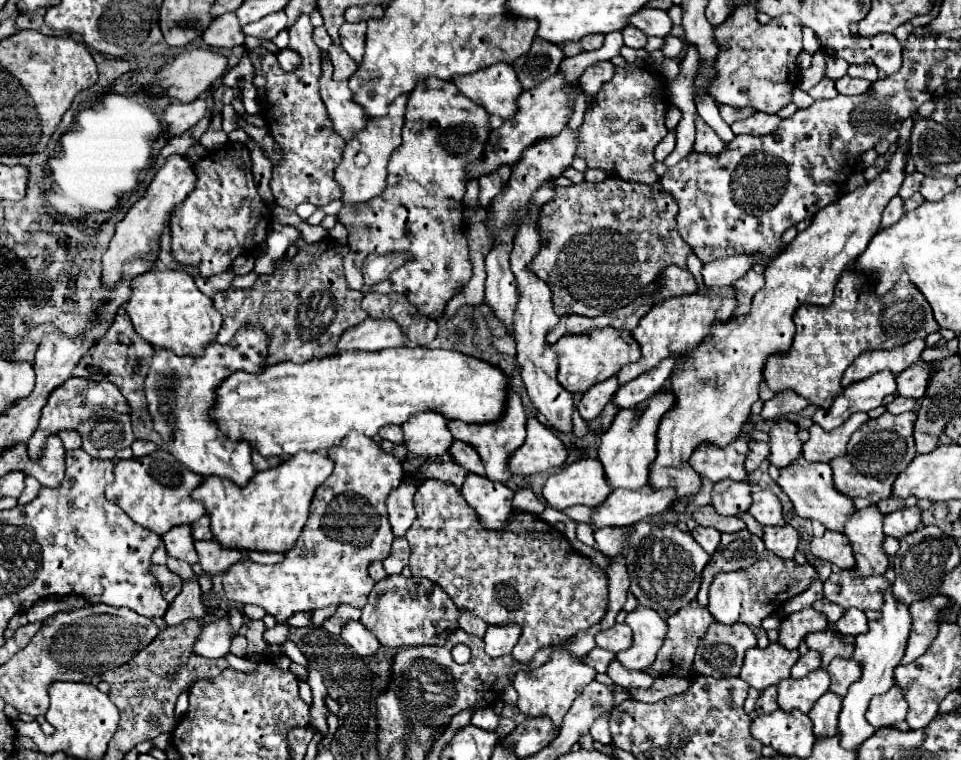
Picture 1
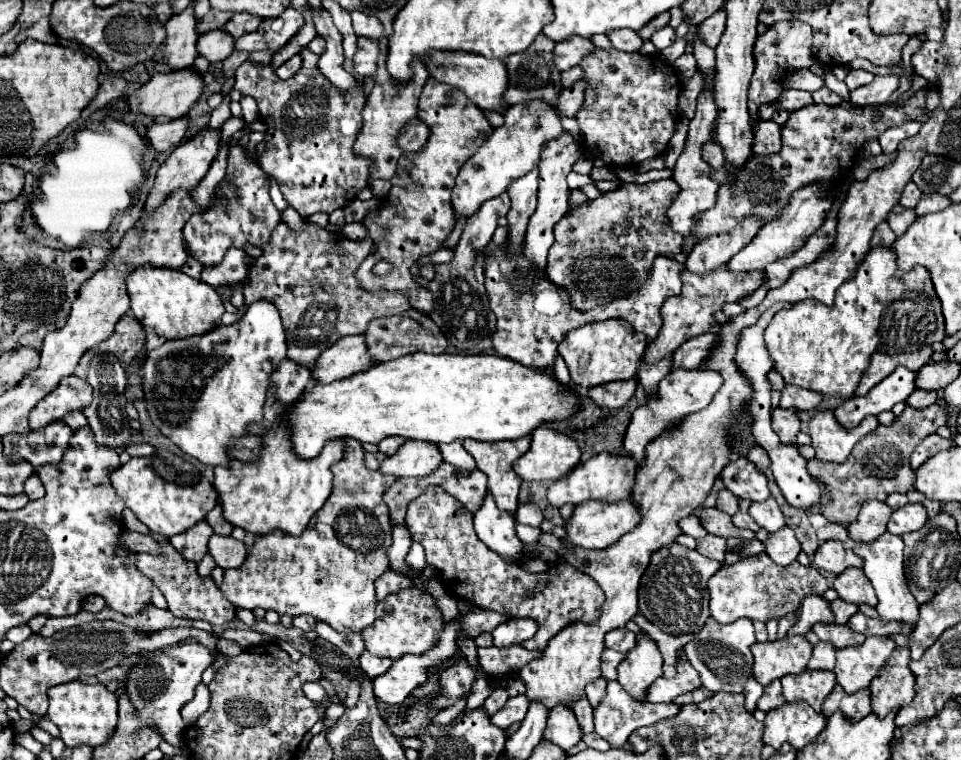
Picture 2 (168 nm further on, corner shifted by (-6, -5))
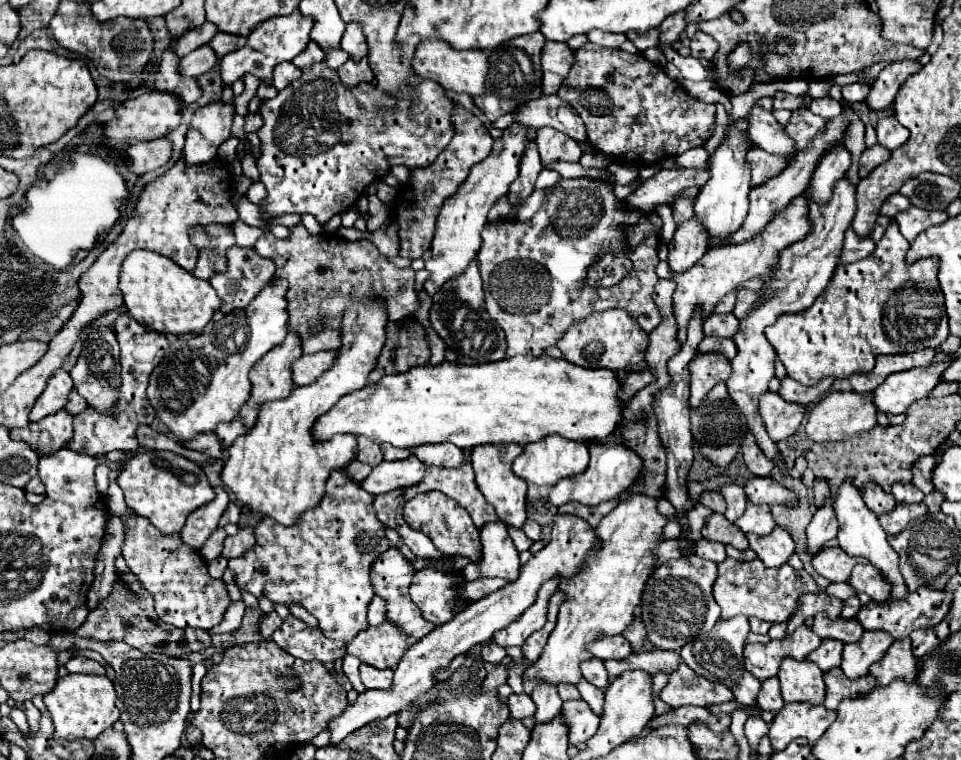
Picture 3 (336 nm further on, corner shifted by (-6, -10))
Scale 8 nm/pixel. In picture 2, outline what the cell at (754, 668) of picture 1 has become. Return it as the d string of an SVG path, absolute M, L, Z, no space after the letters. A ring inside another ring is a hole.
M794 635L776 639L774 643L754 643L752 655L752 675L762 687L766 687L774 679L782 679L784 675L802 673L812 655L812 645L806 641L806 637Z

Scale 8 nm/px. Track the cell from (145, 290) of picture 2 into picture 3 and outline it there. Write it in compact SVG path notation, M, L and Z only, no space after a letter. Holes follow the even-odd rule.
M132 250L126 256L120 270L120 288L126 310L132 318L146 324L148 330L172 336L190 330L202 330L222 304L208 280L196 278L170 258L150 250Z

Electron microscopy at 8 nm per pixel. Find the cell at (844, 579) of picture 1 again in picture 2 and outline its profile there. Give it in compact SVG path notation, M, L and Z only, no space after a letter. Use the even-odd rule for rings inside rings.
M850 567L848 571L840 573L834 581L834 589L838 591L838 597L844 599L846 603L854 605L870 605L876 607L876 595L872 583L866 579L862 569Z

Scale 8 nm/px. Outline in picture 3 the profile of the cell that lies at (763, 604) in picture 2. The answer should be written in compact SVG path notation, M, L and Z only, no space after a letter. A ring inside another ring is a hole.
M726 558L724 562L718 564L718 578L714 582L714 598L722 608L722 618L732 618L742 614L748 618L756 616L772 624L786 622L794 614L798 598L806 592L820 592L818 584L806 570L794 570L788 564L780 568L768 568L758 558L750 562L738 562Z

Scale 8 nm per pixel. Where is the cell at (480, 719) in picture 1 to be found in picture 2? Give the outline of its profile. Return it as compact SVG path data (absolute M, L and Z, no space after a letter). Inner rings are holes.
M526 695L510 697L508 703L490 717L490 721L492 721L494 725L498 725L500 729L508 729L512 723L524 719L524 715L526 715L526 711L528 711L528 705L530 705L530 703L528 703Z

